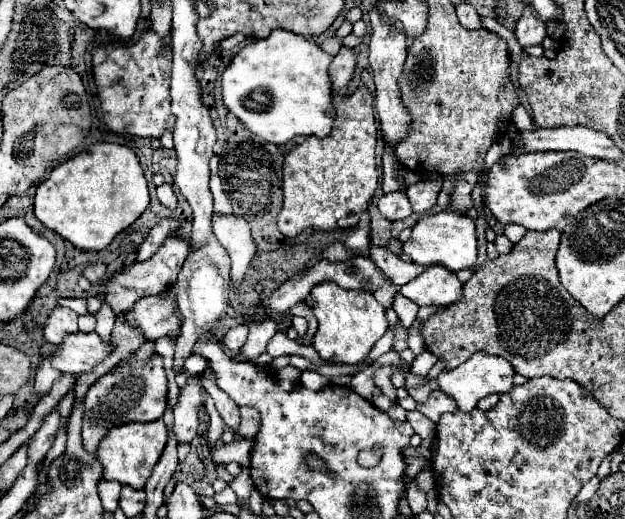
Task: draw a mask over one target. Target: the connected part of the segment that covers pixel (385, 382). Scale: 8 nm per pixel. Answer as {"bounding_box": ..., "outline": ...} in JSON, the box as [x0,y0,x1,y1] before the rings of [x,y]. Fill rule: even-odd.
{"bounding_box":[374,363,410,401],"outline":[[[402,363],[402,365],[384,365],[384,367],[378,367],[376,369],[376,373],[374,373],[374,385],[390,399],[390,401],[396,401],[396,387],[392,385],[392,375],[396,373],[396,371],[406,371],[406,369],[410,369],[410,365],[408,363]]]}

